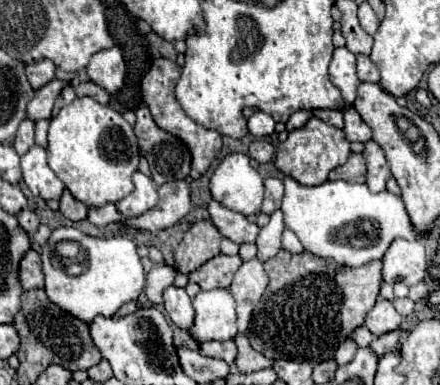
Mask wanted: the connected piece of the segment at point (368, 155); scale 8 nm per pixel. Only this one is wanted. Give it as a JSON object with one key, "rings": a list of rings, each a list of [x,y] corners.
{"rings":[[[367,141],[365,149],[363,149],[363,157],[367,159],[367,185],[369,185],[369,189],[373,193],[383,191],[387,179],[391,177],[383,149],[375,141]]]}

